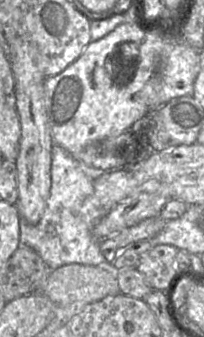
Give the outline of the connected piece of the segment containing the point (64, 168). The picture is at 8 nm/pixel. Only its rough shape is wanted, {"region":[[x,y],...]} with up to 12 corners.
{"region":[[54,143],[51,189],[20,246],[52,270],[110,267],[80,213],[92,179]]}

